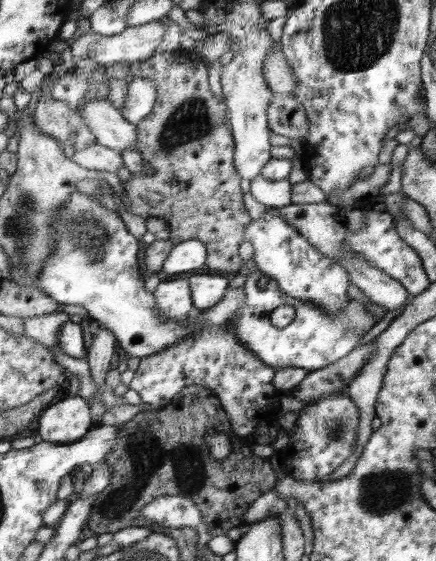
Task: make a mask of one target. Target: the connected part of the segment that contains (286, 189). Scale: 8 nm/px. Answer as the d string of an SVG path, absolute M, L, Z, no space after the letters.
M263 177L250 181L249 193L266 207L281 207L291 204L292 184L288 179L273 181Z

